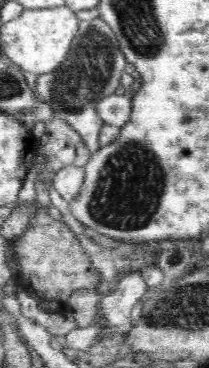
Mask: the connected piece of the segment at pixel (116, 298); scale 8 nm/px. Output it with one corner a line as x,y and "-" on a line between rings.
140,272
126,273
120,279
116,291
99,301
99,319
102,320
105,327
122,327
128,332
132,327
130,312
147,289
148,285

